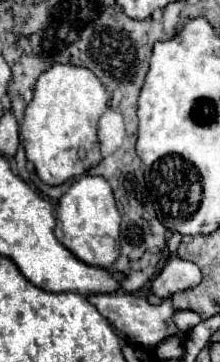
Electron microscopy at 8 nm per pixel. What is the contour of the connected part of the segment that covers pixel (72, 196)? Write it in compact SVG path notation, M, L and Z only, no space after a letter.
M85 175L69 187L69 191L61 197L57 205L55 237L63 247L75 253L79 261L91 267L111 269L111 265L117 261L121 253L119 223L121 223L121 215L117 211L109 183L103 177Z

